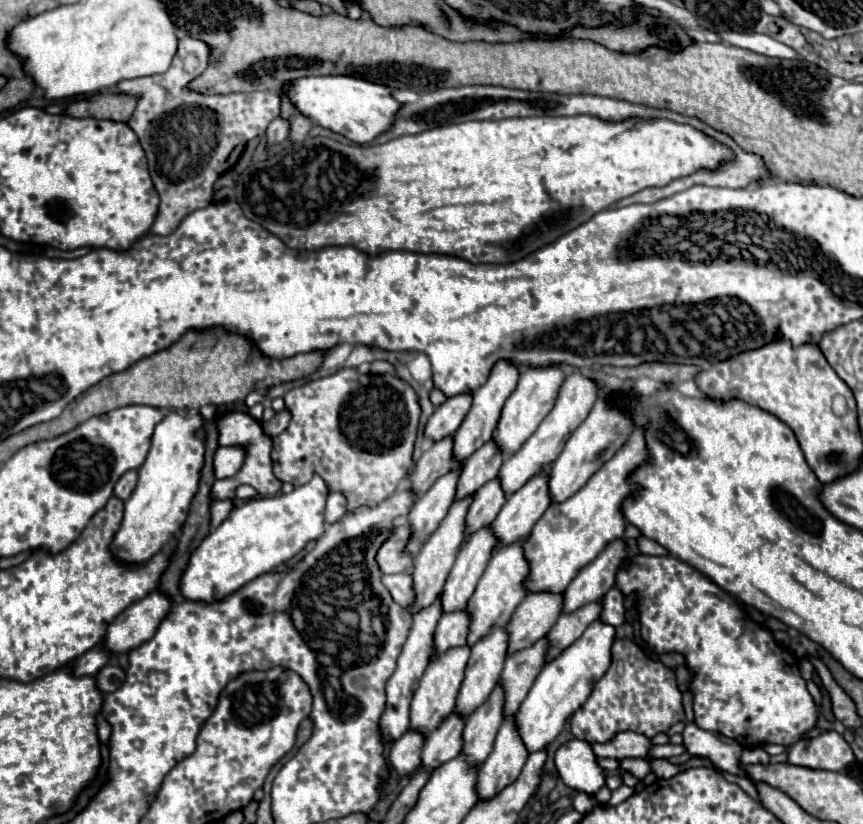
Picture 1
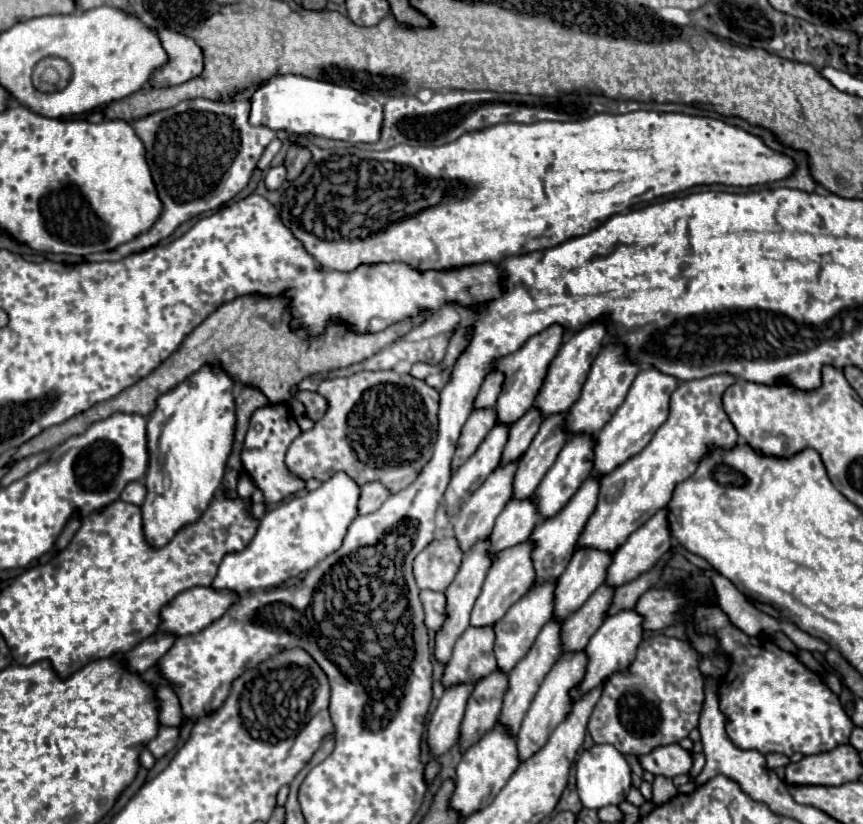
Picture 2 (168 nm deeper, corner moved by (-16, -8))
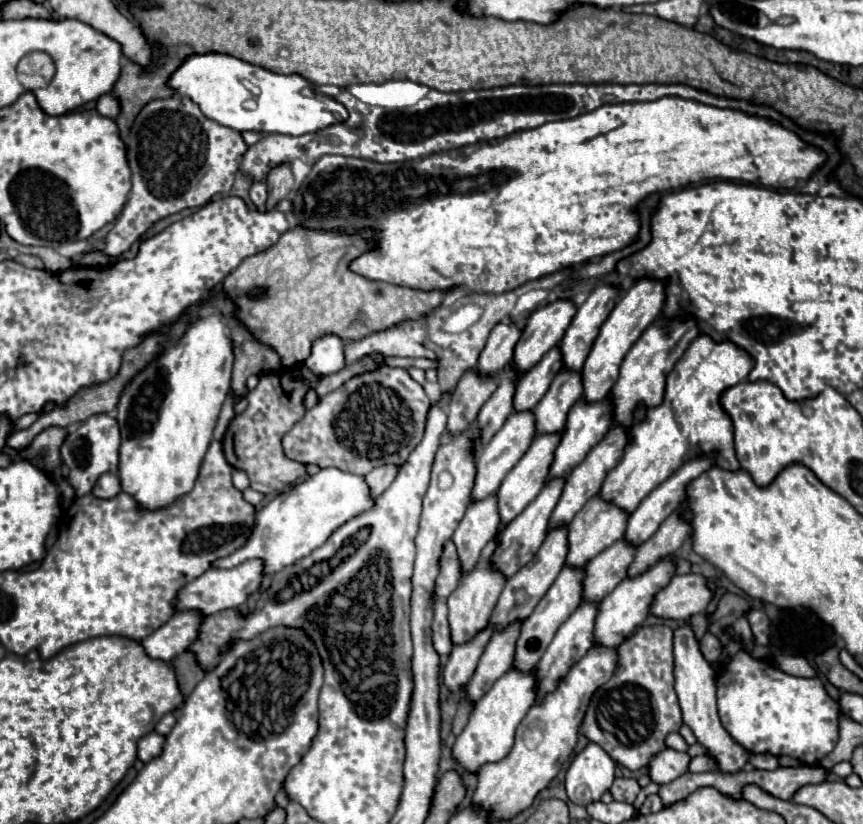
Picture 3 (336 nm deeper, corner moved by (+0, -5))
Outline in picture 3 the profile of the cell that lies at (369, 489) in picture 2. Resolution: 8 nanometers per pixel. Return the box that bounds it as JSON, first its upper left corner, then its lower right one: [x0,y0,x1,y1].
[364,465,398,497]

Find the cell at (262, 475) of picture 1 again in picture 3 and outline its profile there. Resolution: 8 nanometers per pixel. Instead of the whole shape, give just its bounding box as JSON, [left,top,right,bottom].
[222,365,316,495]

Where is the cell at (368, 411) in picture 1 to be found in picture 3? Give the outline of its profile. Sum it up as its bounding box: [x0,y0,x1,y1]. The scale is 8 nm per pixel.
[282,367,430,477]

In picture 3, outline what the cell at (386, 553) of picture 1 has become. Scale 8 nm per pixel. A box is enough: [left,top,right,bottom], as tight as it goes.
[434,541,460,599]

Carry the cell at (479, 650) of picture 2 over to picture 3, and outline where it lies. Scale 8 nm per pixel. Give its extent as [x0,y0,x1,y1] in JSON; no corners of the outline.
[448,539,506,645]

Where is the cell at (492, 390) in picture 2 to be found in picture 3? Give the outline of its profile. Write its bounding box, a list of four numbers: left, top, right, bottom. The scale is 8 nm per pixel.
[476,323,520,377]

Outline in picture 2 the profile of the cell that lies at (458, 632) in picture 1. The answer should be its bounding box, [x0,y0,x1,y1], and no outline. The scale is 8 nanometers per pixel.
[470,540,536,626]

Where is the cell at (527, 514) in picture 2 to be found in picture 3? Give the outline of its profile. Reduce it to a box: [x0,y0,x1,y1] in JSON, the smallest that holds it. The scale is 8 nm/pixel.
[496,435,560,527]

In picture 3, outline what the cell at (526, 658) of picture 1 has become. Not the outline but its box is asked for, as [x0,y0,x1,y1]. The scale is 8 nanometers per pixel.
[582,541,636,603]

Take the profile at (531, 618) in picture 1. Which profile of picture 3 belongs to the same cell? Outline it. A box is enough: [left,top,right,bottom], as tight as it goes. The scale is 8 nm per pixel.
[566,497,628,569]

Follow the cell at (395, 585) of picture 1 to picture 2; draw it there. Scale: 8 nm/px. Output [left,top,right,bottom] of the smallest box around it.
[422,590,446,630]

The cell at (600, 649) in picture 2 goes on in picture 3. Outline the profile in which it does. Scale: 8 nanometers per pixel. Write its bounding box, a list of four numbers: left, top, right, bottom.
[594,557,674,649]

